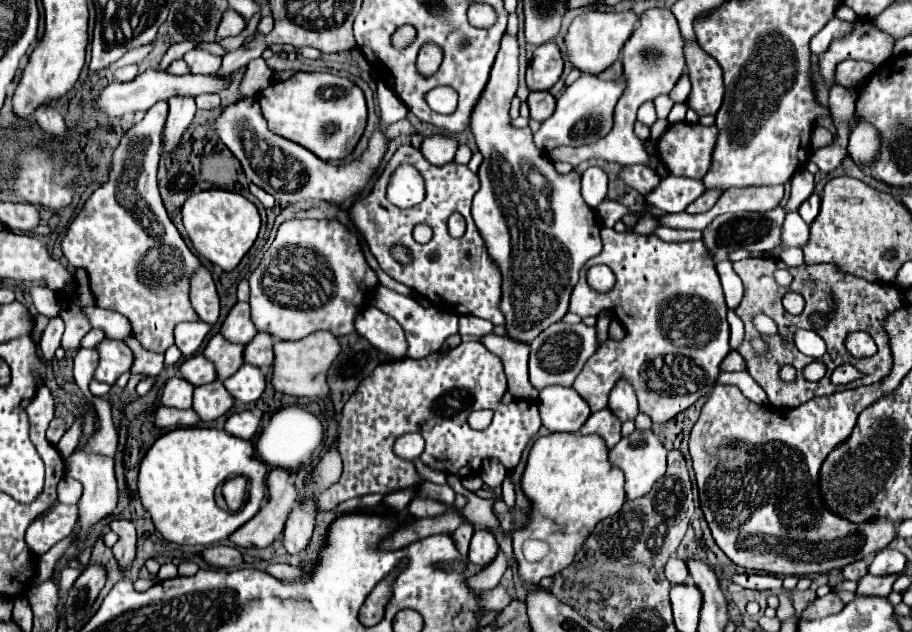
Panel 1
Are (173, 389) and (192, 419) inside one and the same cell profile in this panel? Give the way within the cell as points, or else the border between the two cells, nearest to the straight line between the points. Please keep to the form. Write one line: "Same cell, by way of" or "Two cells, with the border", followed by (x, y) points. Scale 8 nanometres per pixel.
Two cells, with the border (157, 406), (177, 408), (180, 410), (192, 409)

